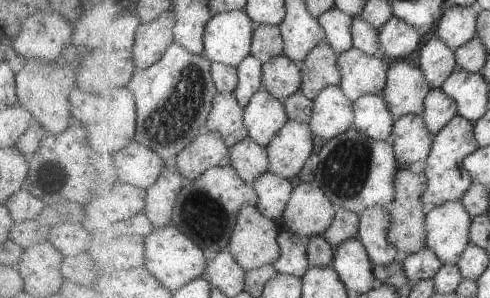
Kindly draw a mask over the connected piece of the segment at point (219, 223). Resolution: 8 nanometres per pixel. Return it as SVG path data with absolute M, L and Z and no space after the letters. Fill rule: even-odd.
M233 166L229 167L213 167L209 168L205 174L202 174L189 182L183 192L178 196L177 204L173 209L173 216L171 224L183 231L189 238L194 239L196 243L203 250L213 250L213 252L221 252L227 250L229 244L231 244L231 237L235 230L235 224L238 219L238 214L241 208L246 204L256 205L258 204L259 195L258 191L254 189L254 186L248 182L245 182L240 176L237 170Z

